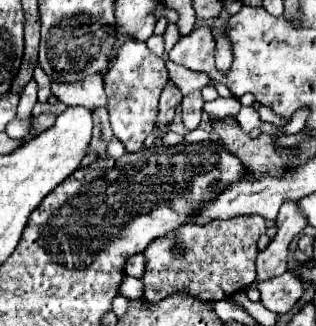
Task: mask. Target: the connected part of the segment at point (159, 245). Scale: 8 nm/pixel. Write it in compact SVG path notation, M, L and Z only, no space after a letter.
M240 215L232 219L216 219L206 225L188 223L180 229L158 237L144 251L148 263L144 281L144 297L162 301L164 297L188 291L200 301L220 301L246 289L256 279L256 241L264 235L266 223L260 215Z

